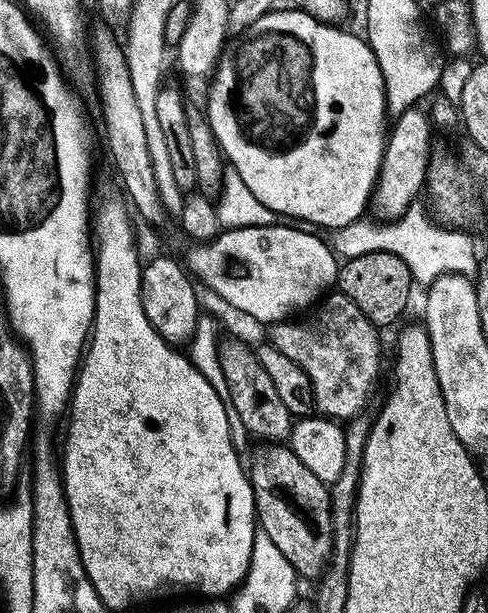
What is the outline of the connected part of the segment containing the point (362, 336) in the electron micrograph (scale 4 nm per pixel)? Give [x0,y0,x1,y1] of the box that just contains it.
[271,294,381,422]

